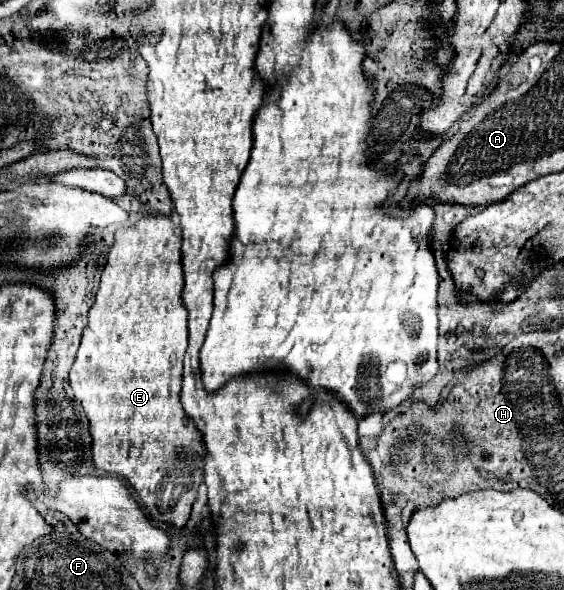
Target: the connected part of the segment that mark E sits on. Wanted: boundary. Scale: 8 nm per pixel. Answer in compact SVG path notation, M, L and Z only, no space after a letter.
M146 216L142 220L138 220L136 226L132 228L120 228L116 232L116 240L108 252L108 262L102 270L102 280L100 280L100 288L96 294L96 300L88 312L88 326L82 332L82 342L80 342L80 350L76 356L76 362L70 370L70 386L74 390L74 398L80 402L80 406L84 408L88 422L90 422L90 436L92 436L92 462L96 464L96 468L110 472L110 474L118 474L122 478L128 480L128 484L132 486L132 490L136 492L136 496L140 498L140 502L144 504L144 510L148 514L150 520L166 524L174 530L180 530L186 526L188 518L190 518L190 510L192 504L196 500L198 494L198 486L204 482L204 442L200 432L196 432L196 426L192 424L192 420L188 420L182 404L180 404L180 386L182 386L182 362L184 362L184 352L188 348L188 310L184 308L184 302L180 298L182 294L182 286L184 286L184 278L182 278L182 262L180 262L180 236L176 232L176 226L170 218L160 218L160 216Z

